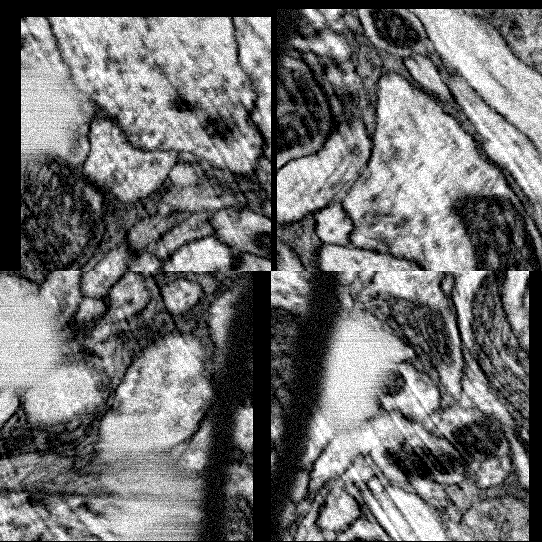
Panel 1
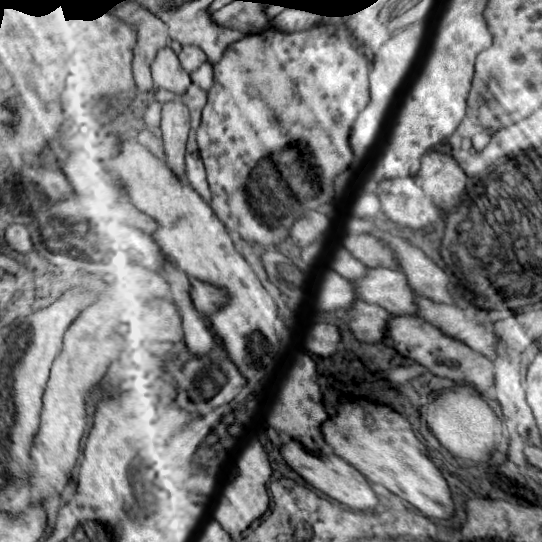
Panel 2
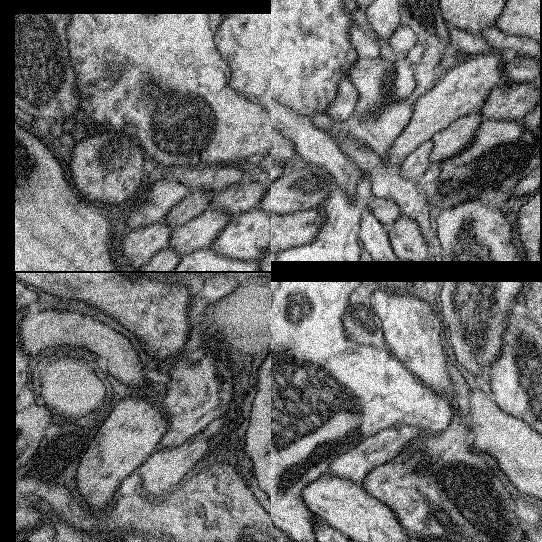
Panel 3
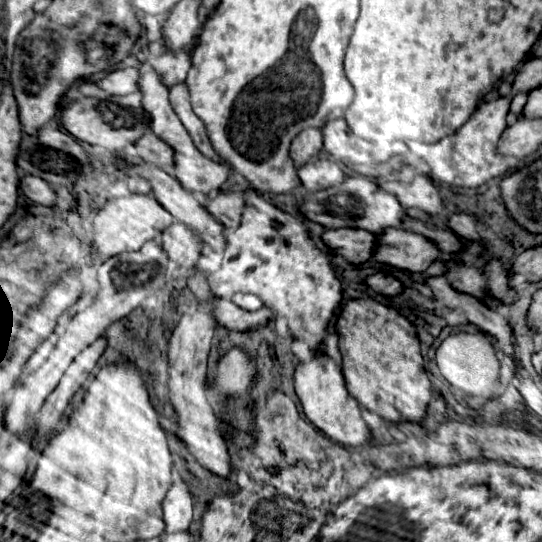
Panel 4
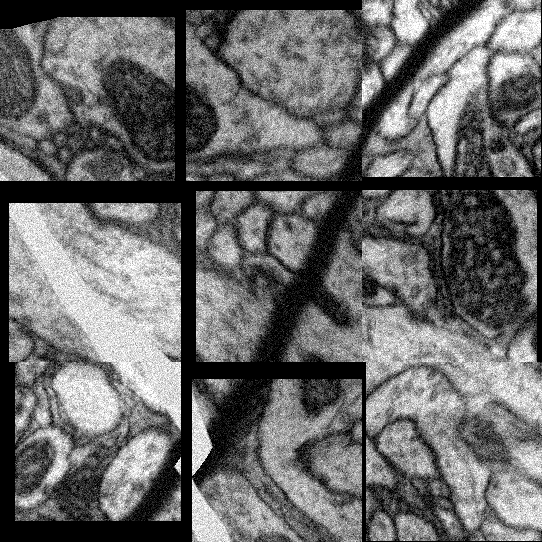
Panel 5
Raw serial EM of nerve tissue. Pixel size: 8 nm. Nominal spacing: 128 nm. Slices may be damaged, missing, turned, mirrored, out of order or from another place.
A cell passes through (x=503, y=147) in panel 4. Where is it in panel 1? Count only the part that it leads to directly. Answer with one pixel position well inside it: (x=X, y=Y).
(x=68, y=147)

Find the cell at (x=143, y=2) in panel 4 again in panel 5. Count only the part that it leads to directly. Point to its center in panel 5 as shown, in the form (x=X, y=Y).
(x=410, y=27)

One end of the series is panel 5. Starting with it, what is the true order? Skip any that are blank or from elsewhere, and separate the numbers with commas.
5, 3, 2, 1, 4

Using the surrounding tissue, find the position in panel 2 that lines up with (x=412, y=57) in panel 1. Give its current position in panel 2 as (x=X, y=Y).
(x=112, y=375)

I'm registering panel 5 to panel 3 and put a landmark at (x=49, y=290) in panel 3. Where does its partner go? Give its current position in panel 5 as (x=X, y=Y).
(x=52, y=334)

